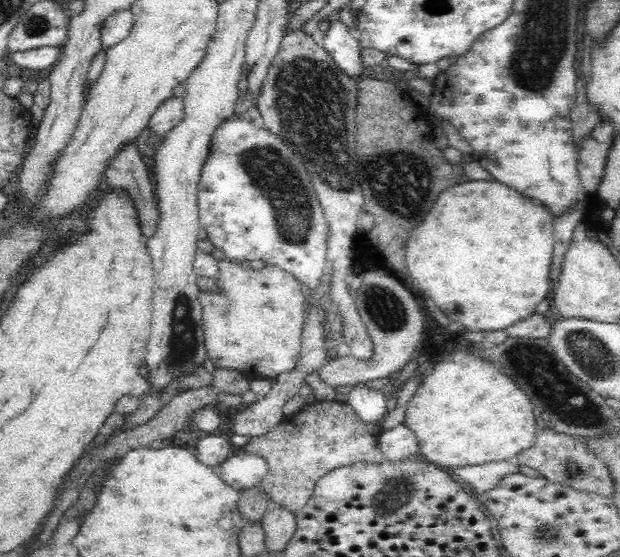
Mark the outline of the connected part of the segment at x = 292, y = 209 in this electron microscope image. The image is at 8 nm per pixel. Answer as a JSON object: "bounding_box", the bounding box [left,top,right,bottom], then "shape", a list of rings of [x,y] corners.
{"bounding_box":[197,115,329,294],"shape":[[[231,115],[231,117],[217,129],[217,132],[213,133],[212,148],[209,152],[209,157],[207,157],[207,161],[205,161],[205,165],[203,165],[201,179],[198,185],[199,193],[197,193],[197,198],[199,198],[199,203],[197,204],[199,204],[201,227],[207,232],[209,242],[218,249],[221,249],[228,259],[239,263],[243,260],[249,260],[250,262],[262,260],[266,265],[277,265],[280,269],[289,271],[289,273],[295,276],[304,286],[307,294],[314,292],[321,281],[321,276],[324,275],[324,270],[328,267],[326,253],[328,251],[327,231],[329,231],[329,227],[325,221],[321,204],[314,190],[314,185],[310,180],[310,175],[301,163],[300,157],[297,157],[297,154],[293,153],[292,150],[285,145],[285,142],[281,141],[280,137],[273,135],[273,133],[265,130],[263,127],[251,125],[243,116],[244,115]]]}

